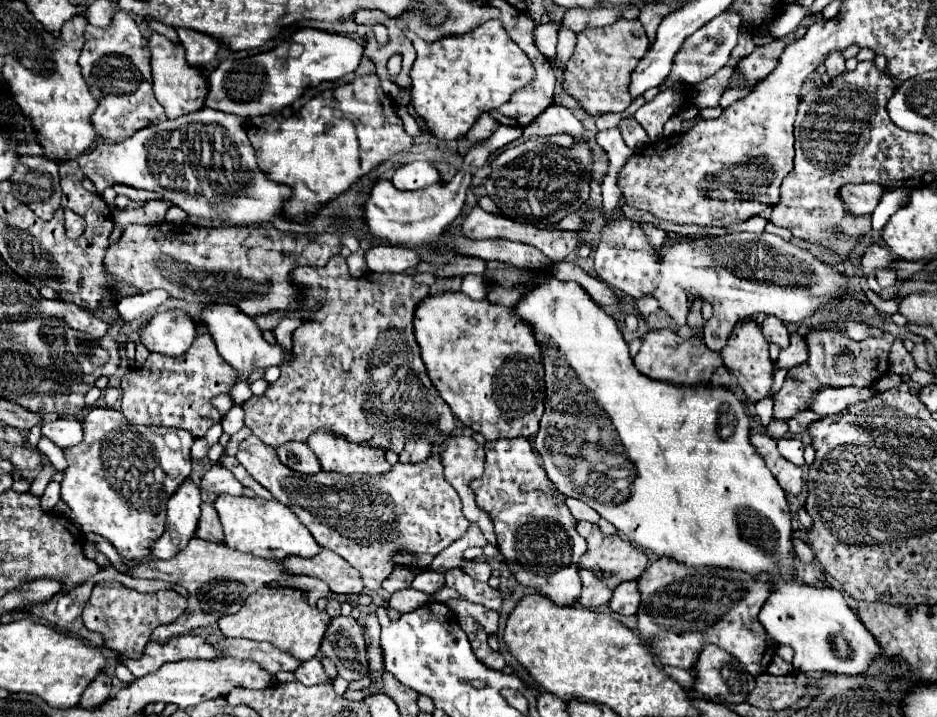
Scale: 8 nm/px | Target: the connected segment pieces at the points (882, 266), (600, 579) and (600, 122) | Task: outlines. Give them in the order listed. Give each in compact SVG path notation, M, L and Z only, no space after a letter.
M872 244L872 246L868 246L866 254L860 258L860 268L864 270L866 276L870 276L876 270L886 270L892 262L894 260L892 260L888 248L882 248L878 244Z
M578 522L576 530L588 544L586 552L582 554L582 558L578 562L580 580L582 580L582 592L578 596L578 602L584 608L598 608L598 606L604 606L610 602L612 592L618 584L628 582L628 580L638 580L644 574L644 570L648 566L648 556L644 550L636 548L630 540L626 540L622 536L602 534L598 524Z
M628 108L626 112L622 112L622 114L602 114L602 116L598 116L598 120L596 120L596 126L598 126L598 130L608 130L608 128L616 128L618 126L618 122L622 120L622 118L626 118L626 116L630 116L634 110L632 108Z

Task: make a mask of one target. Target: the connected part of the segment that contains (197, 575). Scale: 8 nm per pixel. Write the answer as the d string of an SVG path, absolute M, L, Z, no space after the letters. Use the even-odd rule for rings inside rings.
M194 538L188 542L188 546L176 554L170 560L156 560L142 564L138 568L130 570L134 578L148 578L148 580L164 580L164 582L174 582L180 584L182 588L190 590L190 604L186 606L184 616L180 616L176 622L156 628L152 634L152 640L156 642L166 642L168 638L182 634L184 630L194 630L200 626L208 626L218 622L218 618L226 614L236 614L244 600L254 594L258 588L272 584L272 582L284 582L292 574L284 570L284 566L278 566L278 562L258 558L254 554L244 554L244 552L234 552L226 544L220 542L206 542L200 538ZM194 600L206 600L206 602L194 602Z

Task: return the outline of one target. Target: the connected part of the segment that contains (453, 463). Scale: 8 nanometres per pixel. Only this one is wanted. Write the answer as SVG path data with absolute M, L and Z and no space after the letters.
M450 436L446 440L446 448L442 450L440 458L442 458L442 466L444 466L444 478L452 484L452 488L458 492L458 496L460 496L460 500L464 504L464 508L462 508L464 516L482 530L488 544L496 546L496 534L492 530L492 520L488 520L488 516L480 512L480 508L476 506L476 500L474 500L474 492L468 486L470 480L480 478L480 474L484 472L484 446L480 442L476 442L474 438L470 438L470 436Z

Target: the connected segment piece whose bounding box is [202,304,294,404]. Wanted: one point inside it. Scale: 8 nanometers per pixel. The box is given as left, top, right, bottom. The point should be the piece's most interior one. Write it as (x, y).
(240, 343)

